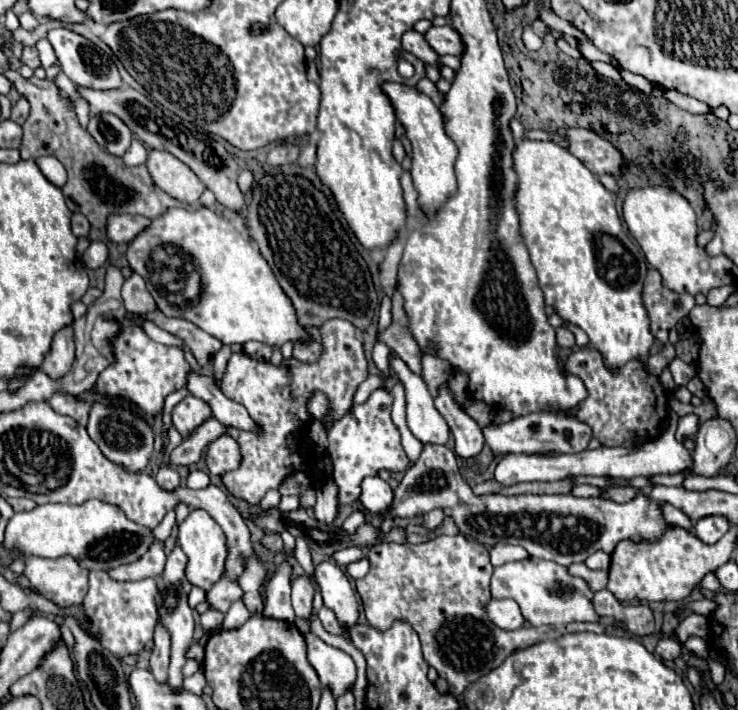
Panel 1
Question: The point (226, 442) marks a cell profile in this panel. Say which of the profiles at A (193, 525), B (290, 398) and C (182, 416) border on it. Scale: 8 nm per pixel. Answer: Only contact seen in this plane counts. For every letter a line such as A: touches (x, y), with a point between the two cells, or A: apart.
A: apart
B: touches (240, 454)
C: apart

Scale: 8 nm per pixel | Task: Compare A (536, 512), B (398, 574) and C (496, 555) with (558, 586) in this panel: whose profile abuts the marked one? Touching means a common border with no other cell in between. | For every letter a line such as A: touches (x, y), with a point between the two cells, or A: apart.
A: touches (550, 560)
B: touches (563, 623)
C: touches (512, 560)

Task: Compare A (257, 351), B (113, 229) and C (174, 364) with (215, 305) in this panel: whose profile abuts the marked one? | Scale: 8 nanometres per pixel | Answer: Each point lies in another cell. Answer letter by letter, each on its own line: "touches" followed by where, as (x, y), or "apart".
A: touches (259, 341)
B: touches (140, 232)
C: apart

